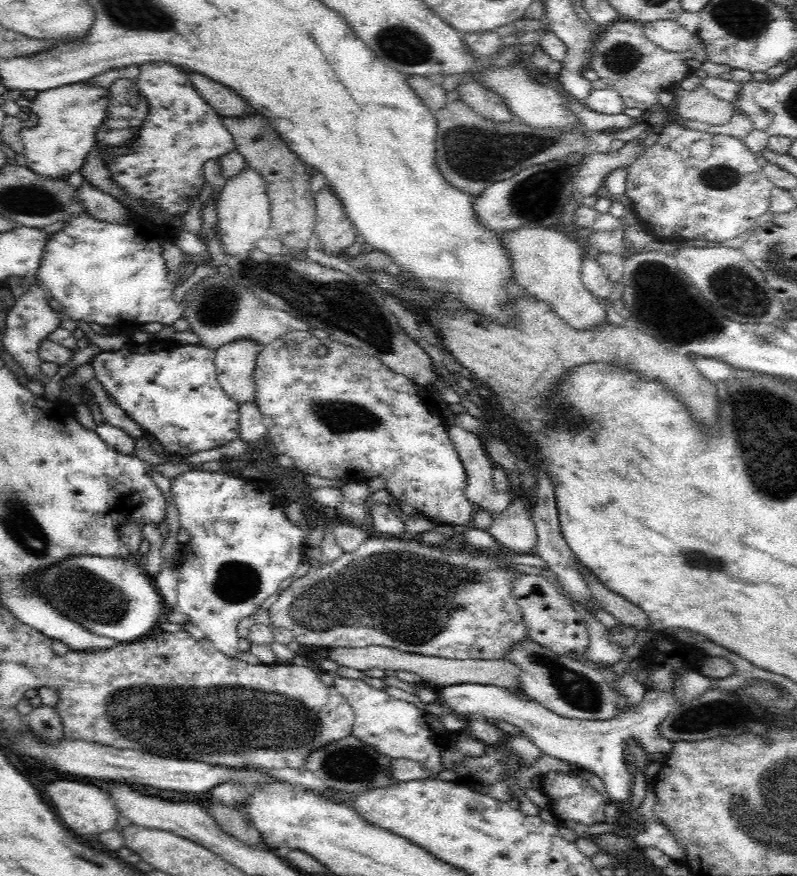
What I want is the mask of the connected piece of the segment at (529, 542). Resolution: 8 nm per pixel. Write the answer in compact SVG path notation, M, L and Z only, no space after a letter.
M513 498L511 503L494 517L487 531L503 544L505 550L513 554L530 554L537 543L536 527L529 507L520 498Z

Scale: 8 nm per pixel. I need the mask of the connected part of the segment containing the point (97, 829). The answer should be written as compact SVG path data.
M56 780L52 784L48 784L44 788L44 792L48 794L50 802L56 808L56 814L60 816L60 820L76 834L102 834L106 830L112 830L116 824L116 808L110 802L108 794L92 784L82 784L82 782L74 782L74 780Z

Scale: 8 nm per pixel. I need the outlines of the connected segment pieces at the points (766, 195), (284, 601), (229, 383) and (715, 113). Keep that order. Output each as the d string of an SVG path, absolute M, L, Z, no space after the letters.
M670 123L659 134L658 140L627 167L626 194L631 199L638 222L654 239L720 243L744 236L758 216L768 213L775 184L764 174L763 164L740 138L713 135Z
M372 536L364 544L361 544L354 552L344 553L336 560L321 564L318 568L306 567L295 578L285 584L283 590L278 594L278 600L267 611L273 627L287 628L292 631L294 638L300 644L308 646L322 647L326 650L337 648L364 648L369 646L388 646L404 652L414 652L424 656L442 657L448 659L502 659L506 652L510 652L518 642L522 642L526 636L526 621L522 615L522 609L517 604L517 599L512 594L512 584L514 578L518 576L516 570L508 569L508 563L492 561L492 556L498 556L498 551L487 552L477 550L470 552L460 549L443 550L424 542L411 542L399 537Z
M243 339L215 350L217 379L224 393L240 405L255 400L253 374L256 358L264 348L262 344Z
M701 84L692 91L682 91L674 104L678 117L715 126L729 124L734 112L731 102L720 100Z

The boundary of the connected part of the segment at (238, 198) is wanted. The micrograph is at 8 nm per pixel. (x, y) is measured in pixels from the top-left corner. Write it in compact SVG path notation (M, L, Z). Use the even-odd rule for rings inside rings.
M246 165L239 175L226 181L217 197L216 225L220 231L216 233L216 239L220 239L224 251L228 255L247 255L256 249L255 242L267 235L271 225L270 198L266 191L266 180L258 174L256 169Z

